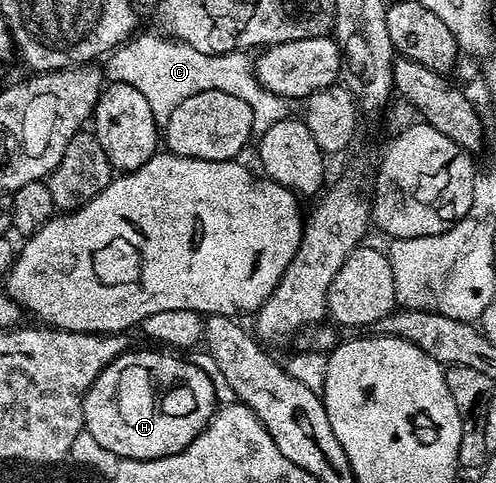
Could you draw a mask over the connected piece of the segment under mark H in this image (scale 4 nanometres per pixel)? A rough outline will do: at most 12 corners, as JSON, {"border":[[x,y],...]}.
{"border":[[122,353],[83,400],[119,459],[187,449],[215,415],[201,366]]}

